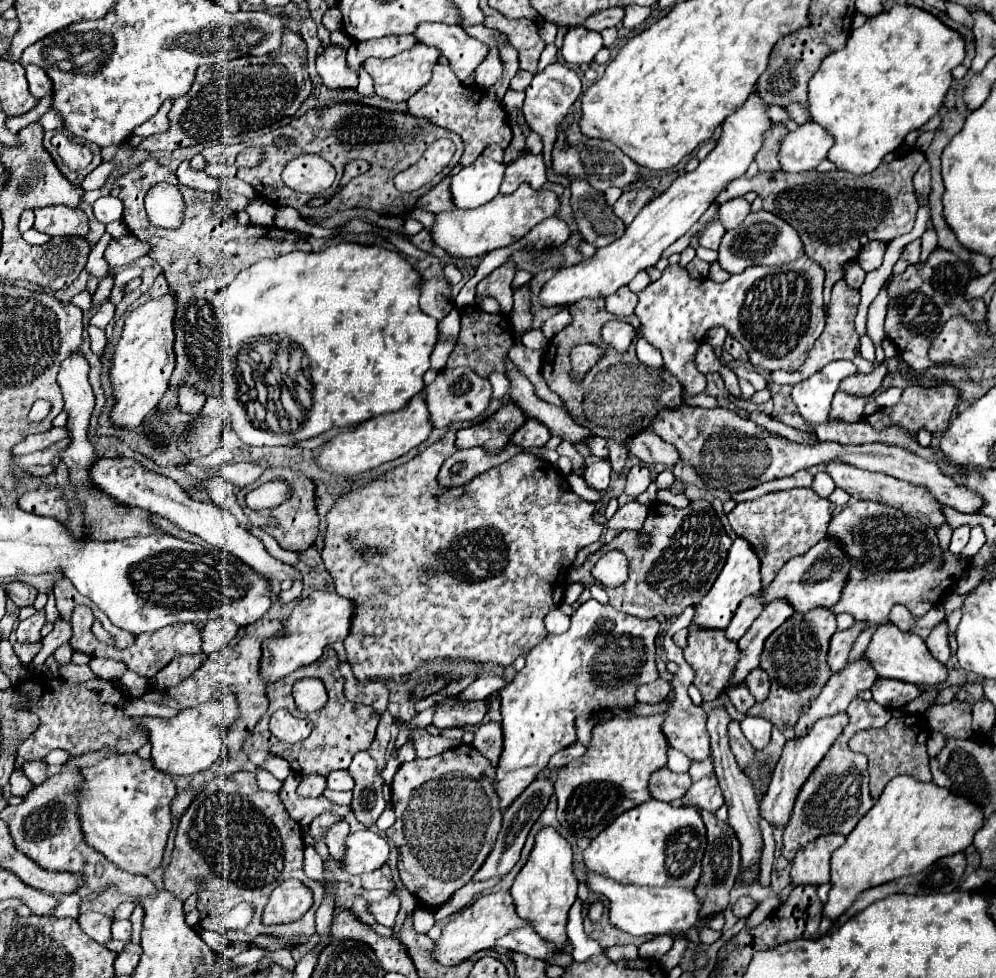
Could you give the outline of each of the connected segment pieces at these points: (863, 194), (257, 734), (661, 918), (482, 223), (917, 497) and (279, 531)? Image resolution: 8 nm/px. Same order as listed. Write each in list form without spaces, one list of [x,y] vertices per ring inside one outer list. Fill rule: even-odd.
[[[914,148],[898,156],[892,164],[882,164],[874,172],[862,176],[854,176],[842,170],[808,170],[798,174],[760,172],[752,180],[740,176],[720,192],[716,202],[724,204],[726,200],[744,196],[750,190],[762,196],[764,210],[786,220],[800,234],[806,256],[824,268],[824,312],[828,314],[830,290],[834,282],[844,276],[842,266],[854,260],[866,242],[890,242],[904,234],[904,214],[910,214],[910,178],[924,164],[924,160],[926,156]]]
[[[324,648],[324,654],[314,662],[314,664],[308,664],[308,666],[302,666],[298,668],[294,674],[288,674],[288,678],[320,678],[328,690],[328,702],[324,708],[320,708],[318,712],[312,712],[308,716],[312,716],[312,722],[314,722],[314,730],[312,734],[290,746],[290,744],[280,744],[268,730],[264,730],[264,718],[258,722],[256,730],[254,730],[254,736],[250,736],[244,744],[244,752],[246,756],[258,752],[258,750],[266,750],[270,754],[276,754],[284,760],[288,760],[290,768],[298,774],[310,774],[310,772],[316,772],[316,774],[322,774],[326,776],[328,772],[332,770],[340,770],[340,768],[348,768],[354,752],[358,750],[366,750],[372,740],[374,740],[374,734],[376,734],[376,726],[378,726],[378,720],[380,720],[380,714],[372,708],[372,706],[364,706],[364,704],[352,704],[344,698],[342,694],[342,686],[344,686],[344,680],[340,678],[338,670],[338,658],[336,658],[336,652],[332,648]]]
[[[588,874],[586,884],[590,890],[604,894],[610,902],[610,922],[632,934],[632,936],[644,936],[644,934],[668,934],[668,932],[686,932],[694,926],[698,918],[698,908],[702,906],[702,900],[694,896],[694,888],[636,888],[636,886],[622,886],[614,880],[602,878],[598,874]]]
[[[522,184],[512,194],[498,194],[490,204],[472,210],[452,210],[436,216],[432,226],[432,240],[436,246],[462,258],[484,256],[490,250],[510,246],[524,238],[536,224],[546,218],[558,216],[560,198],[552,190],[534,190],[530,184]]]
[[[826,464],[826,472],[836,482],[838,488],[846,490],[856,500],[874,500],[880,504],[890,504],[894,508],[900,508],[902,512],[908,512],[908,514],[920,518],[926,526],[932,526],[932,528],[938,528],[946,522],[940,512],[940,504],[928,494],[928,490],[924,486],[894,480],[894,476],[886,476],[880,472],[866,472],[862,468],[854,468],[852,464]]]
[[[306,478],[302,484],[294,484],[294,496],[292,496],[288,502],[280,504],[278,508],[274,508],[274,510],[258,510],[258,512],[256,512],[256,510],[250,510],[250,508],[244,504],[244,496],[250,492],[250,488],[254,488],[254,484],[252,484],[252,486],[244,486],[244,488],[238,492],[238,504],[242,506],[242,510],[244,510],[244,514],[248,516],[248,520],[250,520],[252,526],[258,526],[258,528],[266,530],[270,536],[274,536],[276,542],[278,542],[284,550],[304,552],[304,550],[308,550],[308,548],[314,544],[314,540],[316,540],[316,536],[318,536],[320,516],[318,516],[318,512],[316,512],[316,494],[314,494],[316,486],[314,486],[314,482],[312,482],[310,478]],[[268,516],[274,516],[274,518],[280,522],[280,526],[270,526],[270,524],[268,524]]]

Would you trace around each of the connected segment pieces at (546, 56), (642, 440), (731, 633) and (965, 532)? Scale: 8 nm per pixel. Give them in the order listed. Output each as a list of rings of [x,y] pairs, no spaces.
[[[548,44],[540,56],[540,64],[538,64],[538,72],[546,68],[546,64],[552,64],[556,60],[556,46],[554,44]]]
[[[650,428],[632,434],[630,438],[626,438],[624,444],[634,456],[638,456],[646,464],[662,462],[666,466],[674,466],[678,462],[678,450],[672,444],[666,444]]]
[[[764,588],[758,590],[756,594],[746,596],[746,598],[740,602],[734,618],[730,620],[730,624],[728,624],[728,628],[726,628],[726,636],[728,636],[730,640],[738,640],[738,638],[750,628],[752,620],[756,620],[756,618],[762,614],[762,610],[766,608],[766,604],[758,604],[758,596],[762,596],[762,592],[764,592]]]
[[[964,524],[964,526],[958,526],[954,532],[952,532],[952,542],[950,542],[950,552],[954,554],[960,554],[968,542],[968,536],[970,536],[970,526]]]

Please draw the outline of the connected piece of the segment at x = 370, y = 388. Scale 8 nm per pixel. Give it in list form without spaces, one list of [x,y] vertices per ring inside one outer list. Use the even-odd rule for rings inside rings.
[[[334,242],[320,252],[290,252],[274,260],[260,260],[242,270],[224,292],[226,338],[228,338],[228,368],[224,376],[224,402],[232,416],[232,428],[242,442],[250,446],[282,446],[314,438],[332,428],[348,428],[362,424],[386,412],[398,412],[408,406],[412,396],[422,388],[422,376],[430,368],[430,352],[438,336],[438,320],[426,316],[420,308],[418,280],[422,274],[398,252],[386,250],[380,244]],[[278,334],[282,340],[296,342],[310,358],[312,408],[308,420],[290,434],[274,434],[260,430],[246,414],[246,406],[238,398],[240,384],[234,378],[236,354],[242,344],[254,336]]]

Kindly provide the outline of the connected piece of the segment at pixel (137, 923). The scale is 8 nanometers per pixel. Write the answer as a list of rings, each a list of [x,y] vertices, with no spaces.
[[[136,904],[132,916],[130,916],[130,922],[132,922],[132,942],[138,944],[140,942],[140,930],[142,930],[142,920],[144,920],[144,912],[142,912],[142,906]]]

